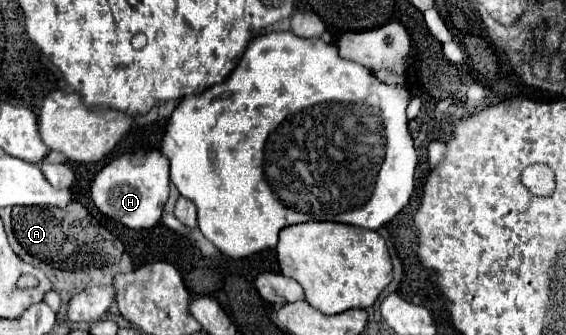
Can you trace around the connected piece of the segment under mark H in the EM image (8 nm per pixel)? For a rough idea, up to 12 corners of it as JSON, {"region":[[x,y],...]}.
{"region":[[121,155],[91,185],[101,213],[129,229],[159,223],[169,161]]}

